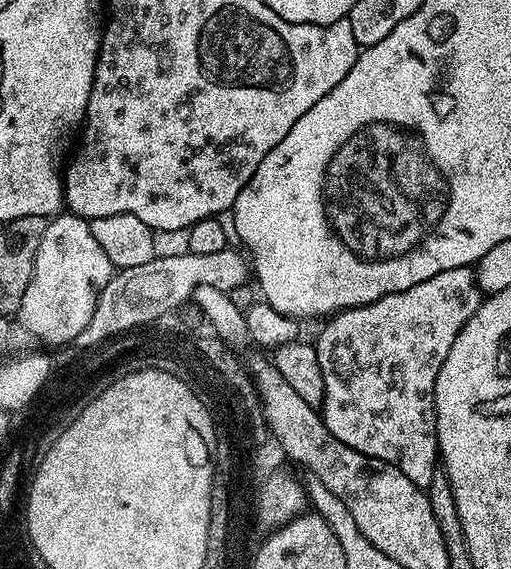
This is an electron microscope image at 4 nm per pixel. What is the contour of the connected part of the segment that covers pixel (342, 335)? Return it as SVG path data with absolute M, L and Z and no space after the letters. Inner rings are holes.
M460 267L459 269L447 269L444 273L435 273L435 277L427 277L427 281L419 281L419 285L411 285L411 289L384 295L379 301L368 303L365 307L348 307L346 311L336 312L326 322L330 323L322 329L321 336L315 339L319 369L323 369L323 385L325 386L325 399L319 405L319 410L331 437L339 437L339 441L343 441L343 445L351 445L351 449L359 449L359 453L363 453L367 457L375 457L379 461L387 461L391 465L395 465L395 469L399 469L399 473L403 473L409 480L415 481L415 485L427 489L431 485L431 477L439 469L437 418L433 400L435 377L439 377L439 369L443 365L443 361L447 361L447 353L451 353L451 345L455 345L455 339L465 328L467 321L471 321L473 314L481 308L482 302L483 292L477 285L474 268Z

